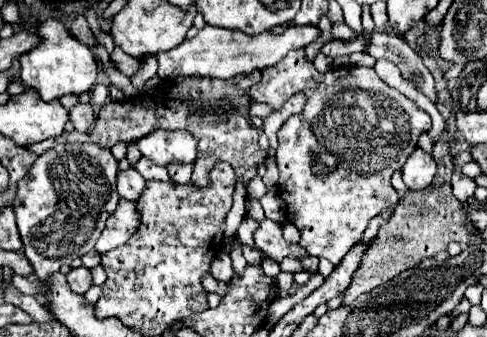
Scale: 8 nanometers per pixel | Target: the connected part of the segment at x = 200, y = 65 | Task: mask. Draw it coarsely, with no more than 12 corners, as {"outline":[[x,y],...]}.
{"outline":[[204,26],[172,52],[158,76],[230,78],[264,70],[304,48],[318,28],[244,36]]}

